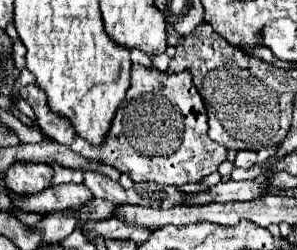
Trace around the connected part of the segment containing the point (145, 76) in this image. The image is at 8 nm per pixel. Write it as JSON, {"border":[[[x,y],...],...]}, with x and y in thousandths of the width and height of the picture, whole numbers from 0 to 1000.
{"border":[[[448,260],[441,348],[421,412],[401,428],[367,548],[340,588],[286,572],[286,556],[259,548],[219,476],[192,476],[192,460],[152,428],[152,380],[138,380],[111,332],[84,340],[64,380],[104,420],[125,460],[125,500],[172,556],[239,588],[293,636],[387,660],[407,692],[434,692],[455,732],[522,724],[556,740],[623,740],[677,724],[684,708],[724,692],[764,636],[764,596],[710,564],[697,540],[697,444],[663,348],[650,348],[650,324],[636,316],[636,292],[549,300],[535,276]]]}

